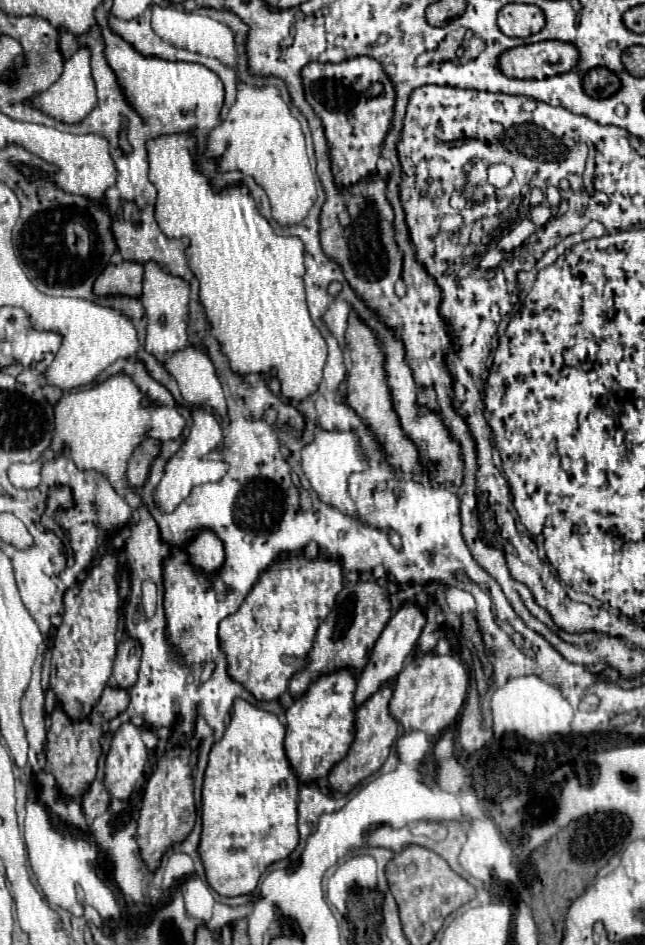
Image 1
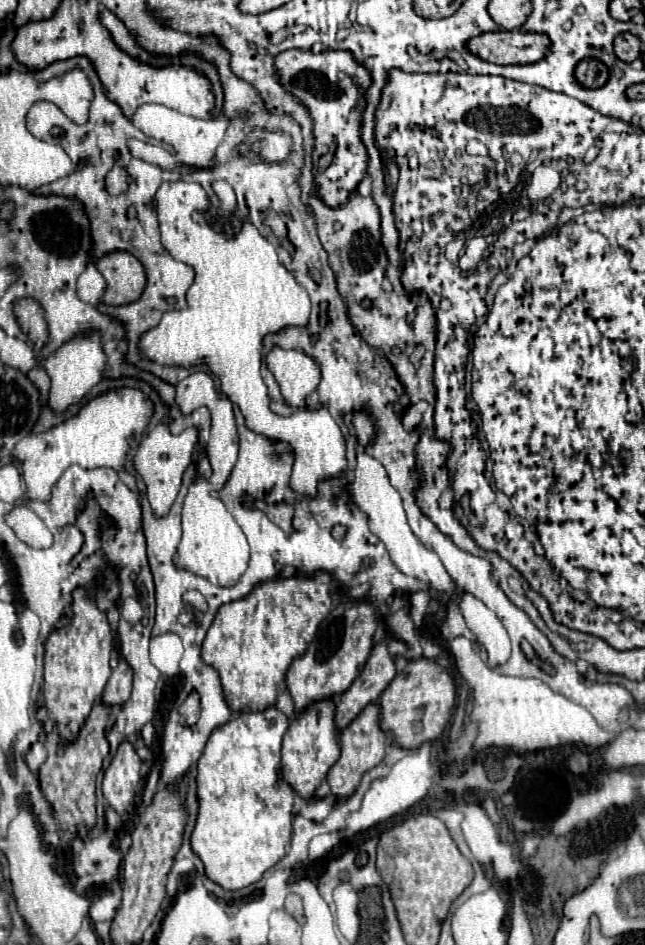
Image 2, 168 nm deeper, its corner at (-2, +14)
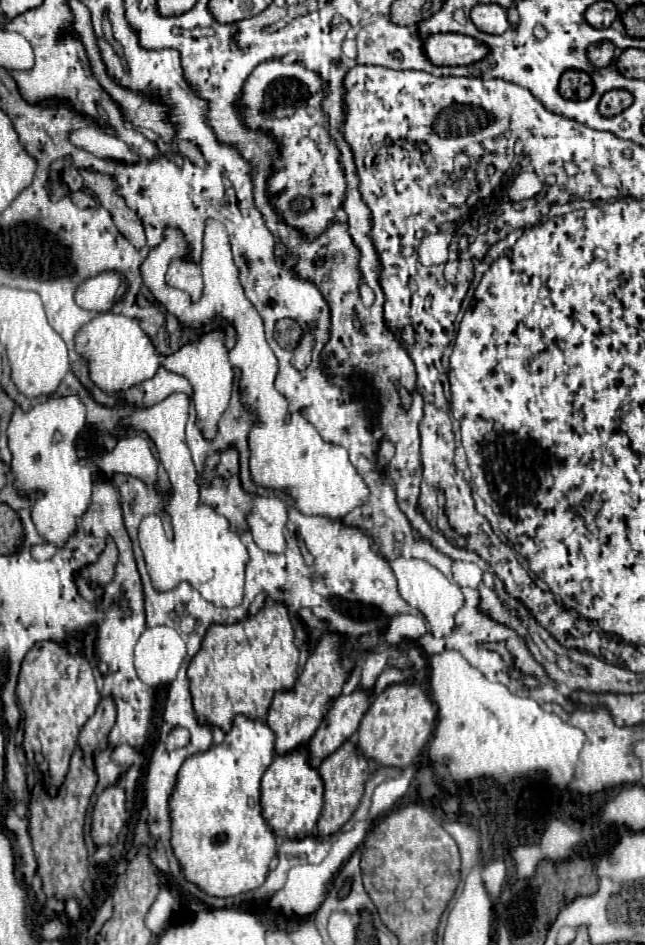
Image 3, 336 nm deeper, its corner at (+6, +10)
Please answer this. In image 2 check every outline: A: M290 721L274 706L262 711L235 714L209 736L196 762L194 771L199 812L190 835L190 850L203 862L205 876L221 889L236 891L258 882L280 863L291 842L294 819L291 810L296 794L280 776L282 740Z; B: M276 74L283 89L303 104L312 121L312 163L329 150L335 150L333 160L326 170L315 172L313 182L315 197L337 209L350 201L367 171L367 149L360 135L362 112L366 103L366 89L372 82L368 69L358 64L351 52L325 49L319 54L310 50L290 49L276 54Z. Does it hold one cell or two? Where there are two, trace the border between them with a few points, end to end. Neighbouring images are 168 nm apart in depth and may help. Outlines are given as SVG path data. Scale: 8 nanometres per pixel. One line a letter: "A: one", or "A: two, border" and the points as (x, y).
A: one
B: one

